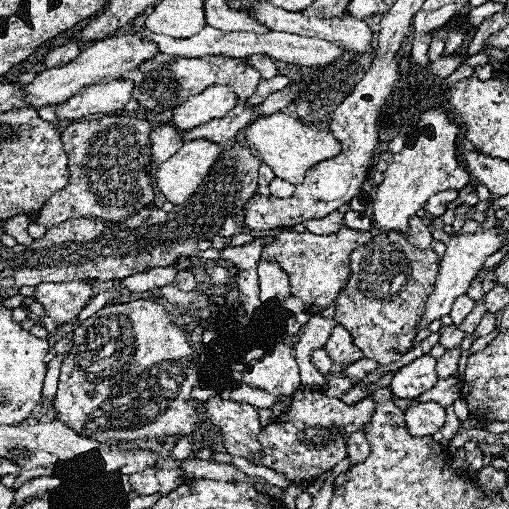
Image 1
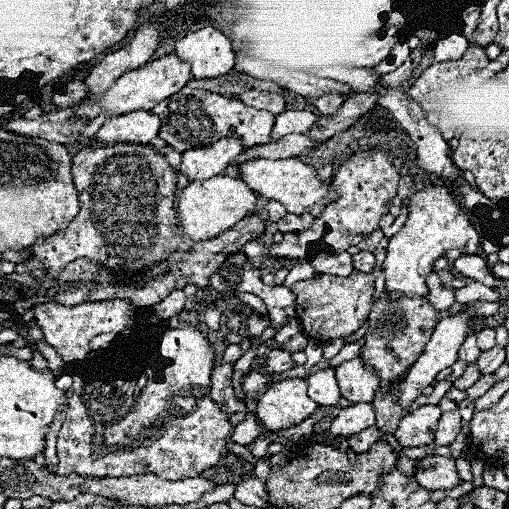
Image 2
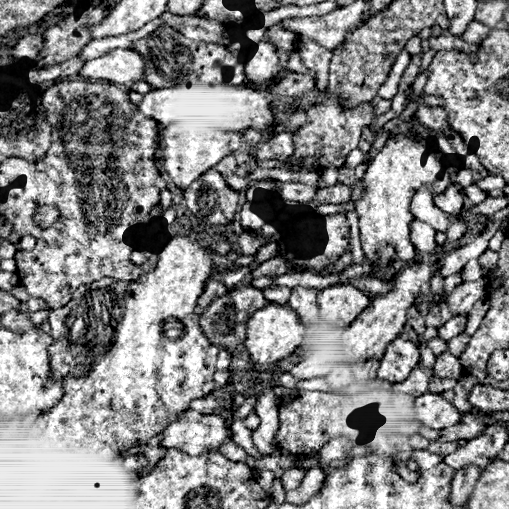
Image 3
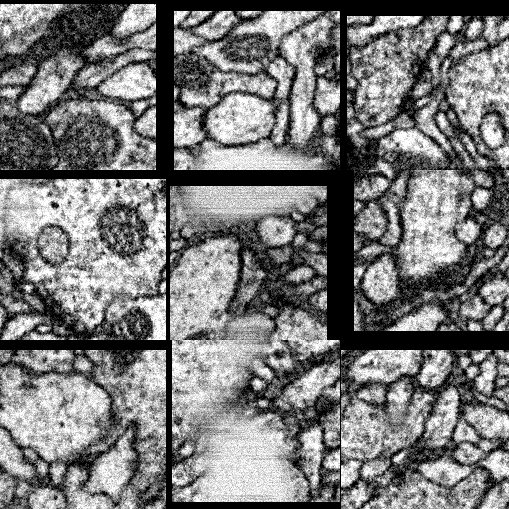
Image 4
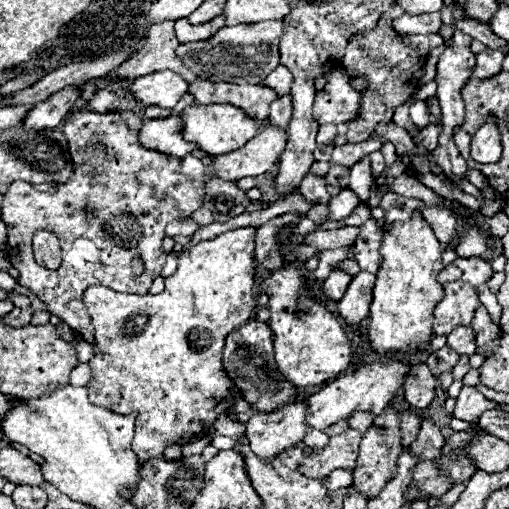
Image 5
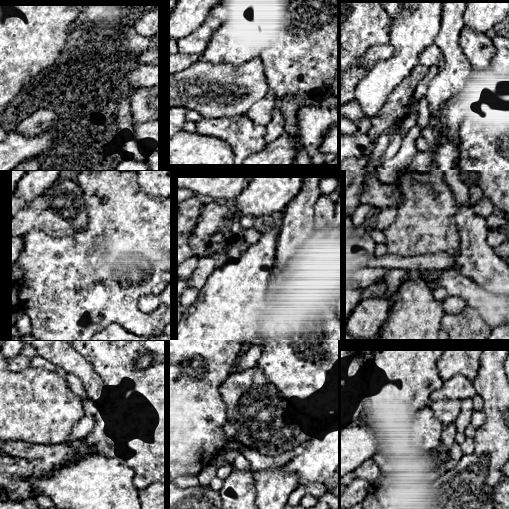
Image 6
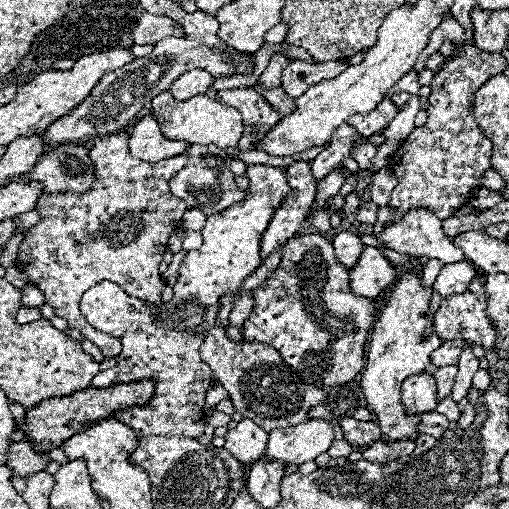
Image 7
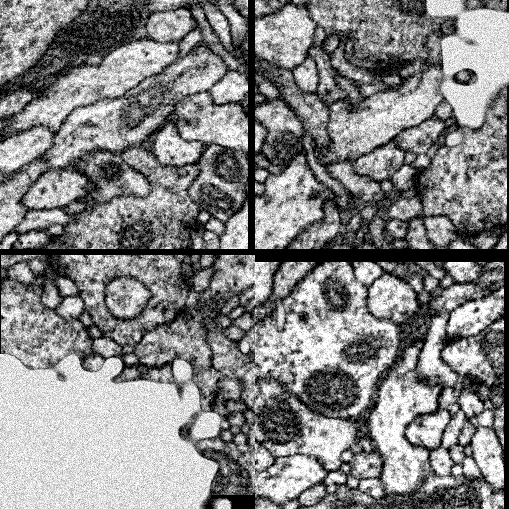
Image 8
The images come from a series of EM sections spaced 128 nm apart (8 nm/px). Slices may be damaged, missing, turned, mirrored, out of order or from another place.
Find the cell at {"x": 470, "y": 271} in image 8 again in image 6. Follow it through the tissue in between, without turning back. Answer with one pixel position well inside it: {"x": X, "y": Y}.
{"x": 478, "y": 261}

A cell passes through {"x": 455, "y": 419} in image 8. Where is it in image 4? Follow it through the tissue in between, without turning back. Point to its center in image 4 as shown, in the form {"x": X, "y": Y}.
{"x": 475, "y": 309}

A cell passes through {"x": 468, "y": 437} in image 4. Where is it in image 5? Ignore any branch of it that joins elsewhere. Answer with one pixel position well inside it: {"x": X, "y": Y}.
{"x": 430, "y": 442}

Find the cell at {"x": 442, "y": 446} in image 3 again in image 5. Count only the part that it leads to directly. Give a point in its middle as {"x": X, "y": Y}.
{"x": 430, "y": 484}

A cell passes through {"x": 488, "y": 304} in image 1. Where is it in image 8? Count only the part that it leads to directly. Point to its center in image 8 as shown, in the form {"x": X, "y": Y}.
{"x": 449, "y": 397}

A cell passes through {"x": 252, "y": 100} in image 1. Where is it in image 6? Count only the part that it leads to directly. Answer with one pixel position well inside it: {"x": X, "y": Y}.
{"x": 261, "y": 114}

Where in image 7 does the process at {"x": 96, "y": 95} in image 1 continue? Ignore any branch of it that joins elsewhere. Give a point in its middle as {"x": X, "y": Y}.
{"x": 197, "y": 81}

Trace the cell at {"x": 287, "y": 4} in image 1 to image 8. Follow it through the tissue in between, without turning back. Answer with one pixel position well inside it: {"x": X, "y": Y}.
{"x": 283, "y": 40}

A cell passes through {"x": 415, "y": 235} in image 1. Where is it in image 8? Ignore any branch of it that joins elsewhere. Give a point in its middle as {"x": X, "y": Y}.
{"x": 470, "y": 319}

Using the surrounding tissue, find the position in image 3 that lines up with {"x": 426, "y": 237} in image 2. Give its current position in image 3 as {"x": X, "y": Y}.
{"x": 400, "y": 168}

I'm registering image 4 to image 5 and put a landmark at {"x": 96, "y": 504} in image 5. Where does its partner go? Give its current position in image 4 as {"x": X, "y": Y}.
{"x": 114, "y": 503}

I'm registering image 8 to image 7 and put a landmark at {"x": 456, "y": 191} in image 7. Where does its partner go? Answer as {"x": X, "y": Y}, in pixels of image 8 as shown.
{"x": 478, "y": 216}

